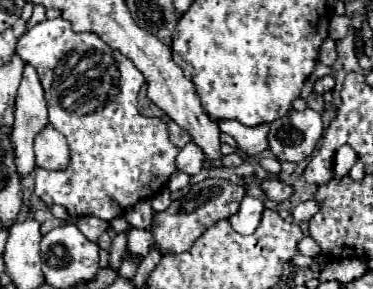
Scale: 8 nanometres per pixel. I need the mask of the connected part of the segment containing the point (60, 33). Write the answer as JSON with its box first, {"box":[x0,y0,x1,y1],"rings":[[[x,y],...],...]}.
{"box":[17,18,179,220],"rings":[[[55,18],[55,20],[43,20],[39,22],[37,26],[29,28],[17,42],[17,54],[31,66],[35,66],[39,78],[41,78],[41,84],[43,84],[43,90],[45,90],[45,100],[47,100],[47,108],[49,108],[49,124],[55,126],[59,132],[63,132],[63,136],[67,138],[69,142],[69,150],[71,150],[71,162],[65,170],[37,170],[35,172],[35,194],[41,202],[45,202],[47,206],[53,206],[53,204],[61,204],[67,208],[71,220],[77,220],[81,216],[97,216],[101,220],[113,220],[115,216],[123,216],[129,208],[133,208],[139,200],[147,200],[151,198],[155,192],[159,192],[161,188],[167,186],[169,182],[169,176],[177,170],[175,166],[175,158],[179,154],[179,148],[169,140],[169,132],[167,132],[167,124],[161,120],[161,118],[147,118],[147,116],[141,116],[139,110],[137,110],[137,94],[139,94],[139,86],[143,86],[145,78],[143,74],[135,68],[135,64],[123,56],[121,52],[109,48],[103,40],[99,40],[95,34],[77,34],[71,30],[71,24],[63,18]]]}

